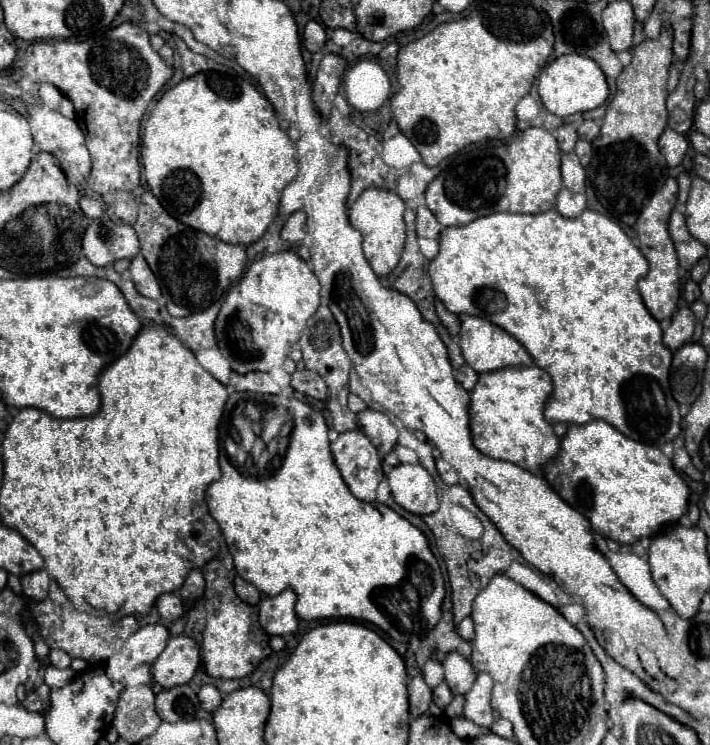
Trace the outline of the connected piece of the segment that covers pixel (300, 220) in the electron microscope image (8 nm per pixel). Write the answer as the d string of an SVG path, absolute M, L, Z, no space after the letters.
M296 210L296 214L290 214L284 226L284 238L288 242L300 242L306 236L306 220L308 214L304 210Z

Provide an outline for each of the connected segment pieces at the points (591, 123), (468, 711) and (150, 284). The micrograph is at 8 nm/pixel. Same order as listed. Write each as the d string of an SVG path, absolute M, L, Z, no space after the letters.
M584 120L578 124L578 134L586 140L592 140L598 134L598 130L600 130L600 124L596 120Z
M478 672L476 682L466 692L466 704L464 704L464 716L480 726L490 726L494 722L492 708L490 708L490 694L492 694L494 680L488 672Z
M136 254L136 258L132 260L132 266L130 266L130 274L132 274L132 282L136 286L136 290L146 296L146 298L152 298L152 300L158 300L160 298L160 288L158 288L158 282L150 270L150 266L146 264L144 256L142 254Z

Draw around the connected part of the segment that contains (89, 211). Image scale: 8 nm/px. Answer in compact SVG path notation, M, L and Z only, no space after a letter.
M82 196L80 198L80 206L82 206L82 210L84 210L84 214L88 218L98 218L102 214L102 210L104 210L96 196Z

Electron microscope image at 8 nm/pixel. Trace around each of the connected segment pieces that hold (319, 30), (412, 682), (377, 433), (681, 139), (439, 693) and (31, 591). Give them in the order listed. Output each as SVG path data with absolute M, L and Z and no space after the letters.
M308 22L306 28L304 28L304 34L302 34L302 44L308 52L318 52L320 46L324 44L326 40L326 32L324 32L324 26L318 24L318 22Z
M412 676L408 680L408 700L410 700L410 714L420 716L428 710L430 700L432 700L432 688L424 682L424 678Z
M364 410L360 412L360 424L368 432L370 440L376 444L382 456L388 456L398 444L398 428L384 412Z
M666 128L664 134L660 136L660 148L662 148L662 154L666 156L666 160L672 164L672 166L678 166L688 150L688 136L686 134L678 134L674 132L672 128Z
M440 682L438 686L434 686L434 702L438 708L446 708L452 702L452 698L454 698L454 694L452 694L452 690L448 690L446 682Z
M40 570L40 572L32 572L32 574L26 574L22 576L22 586L24 586L24 592L30 600L34 602L42 602L44 598L48 598L48 590L50 590L50 574L46 570Z

